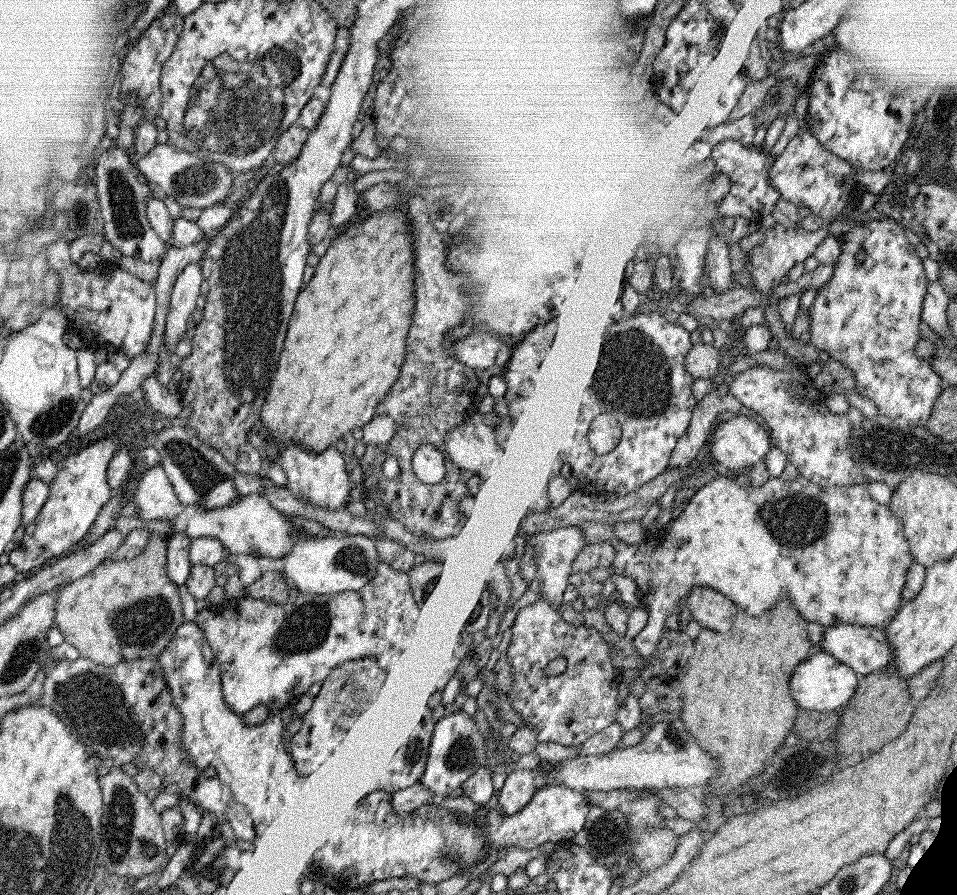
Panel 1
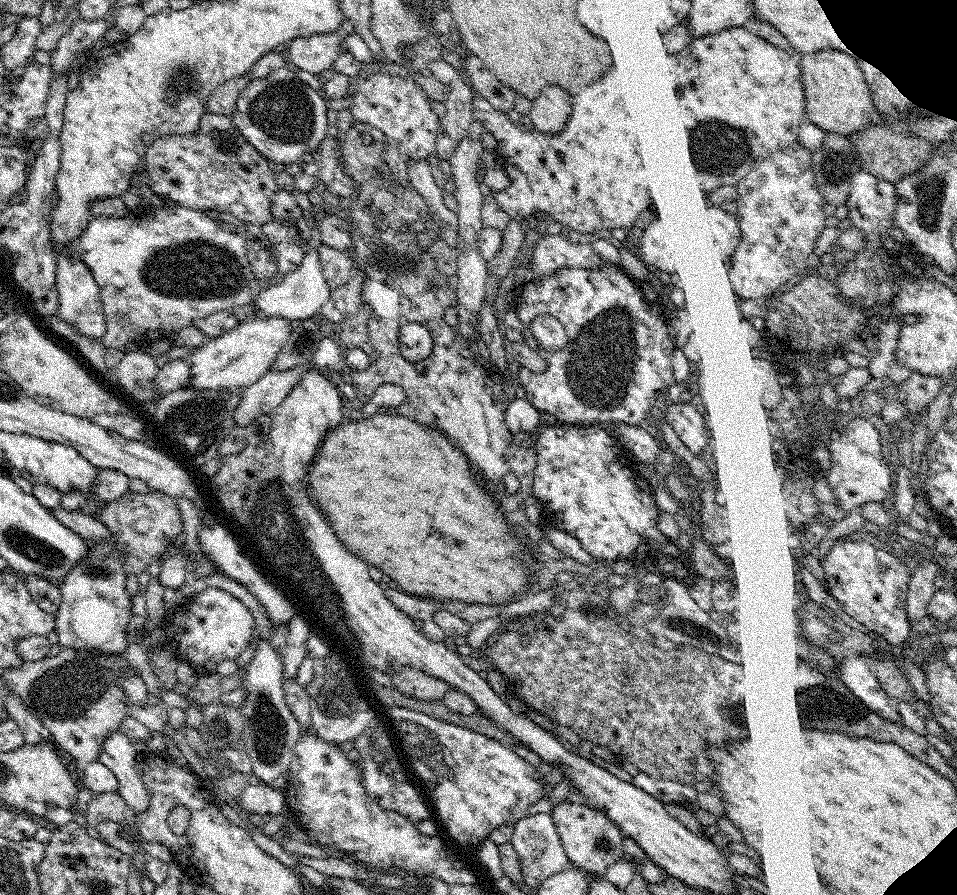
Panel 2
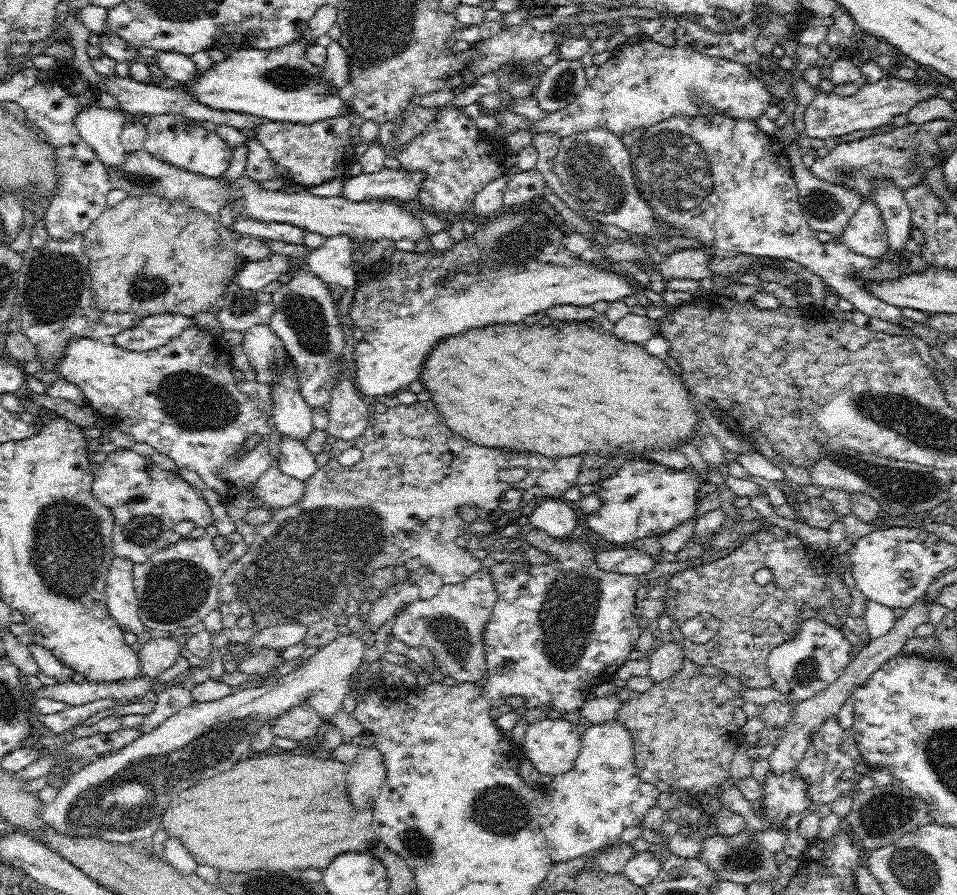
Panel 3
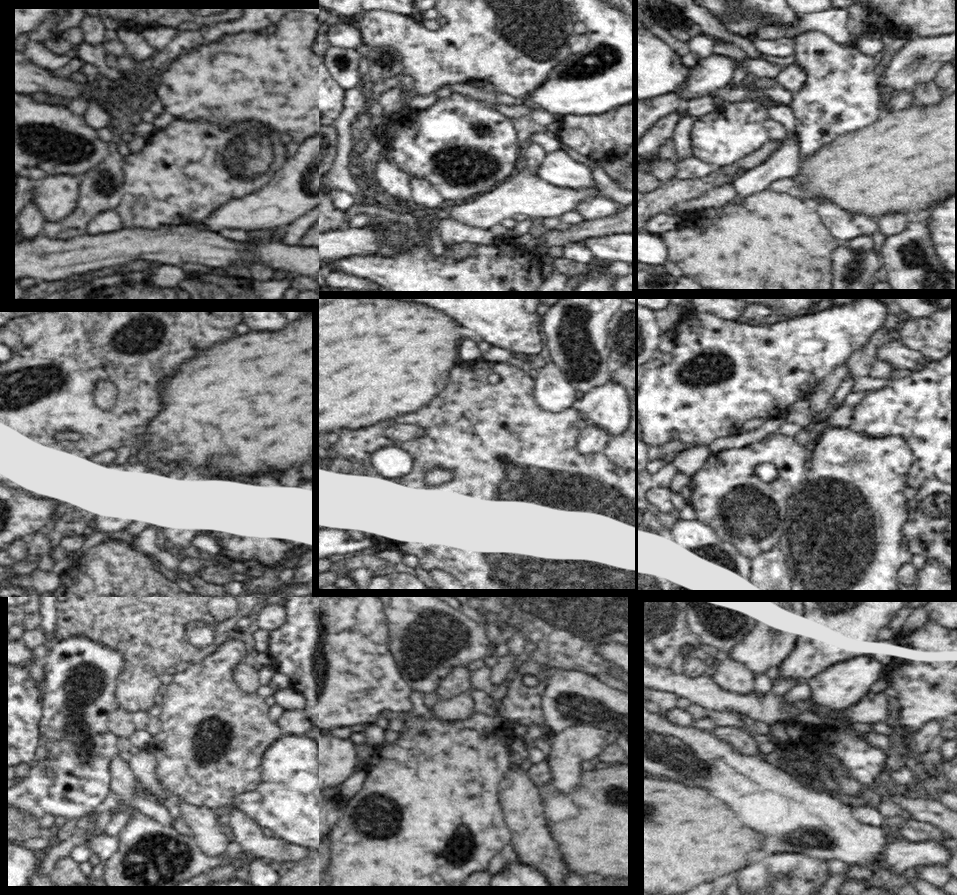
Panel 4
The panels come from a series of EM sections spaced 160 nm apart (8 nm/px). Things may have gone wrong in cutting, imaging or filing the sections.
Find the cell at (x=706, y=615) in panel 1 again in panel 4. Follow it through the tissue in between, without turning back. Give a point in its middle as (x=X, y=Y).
(x=520, y=801)

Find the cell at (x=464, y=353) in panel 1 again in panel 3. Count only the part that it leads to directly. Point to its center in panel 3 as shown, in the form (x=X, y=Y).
(x=554, y=518)

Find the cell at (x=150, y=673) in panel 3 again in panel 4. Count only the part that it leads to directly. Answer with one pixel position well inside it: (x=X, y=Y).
(x=734, y=677)

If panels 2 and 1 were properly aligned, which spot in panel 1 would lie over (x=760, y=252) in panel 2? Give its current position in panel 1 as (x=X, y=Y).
(x=785, y=403)

